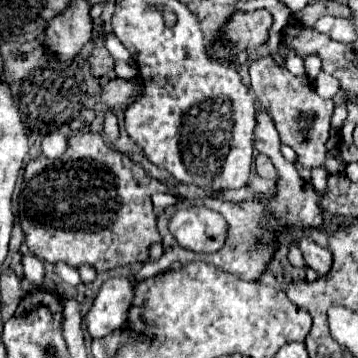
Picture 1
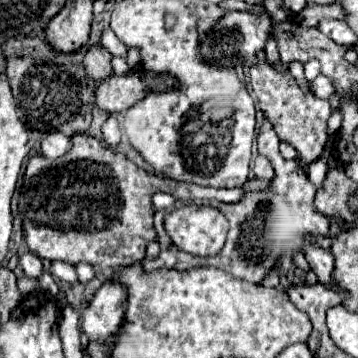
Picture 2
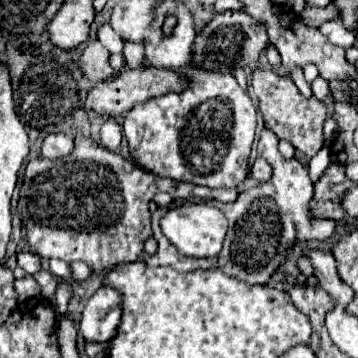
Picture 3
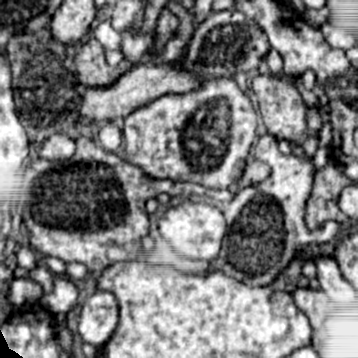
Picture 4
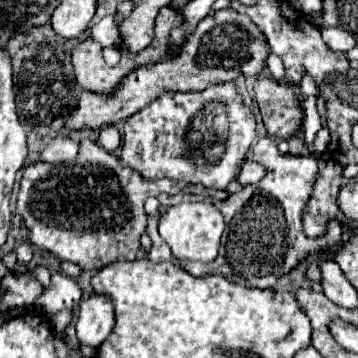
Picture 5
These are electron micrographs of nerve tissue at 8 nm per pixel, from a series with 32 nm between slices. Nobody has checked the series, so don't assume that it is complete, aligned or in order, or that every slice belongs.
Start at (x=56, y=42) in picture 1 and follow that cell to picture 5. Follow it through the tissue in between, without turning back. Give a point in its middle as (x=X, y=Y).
(x=70, y=20)

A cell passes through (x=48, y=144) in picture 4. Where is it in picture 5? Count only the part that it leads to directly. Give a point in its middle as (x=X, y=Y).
(x=61, y=149)

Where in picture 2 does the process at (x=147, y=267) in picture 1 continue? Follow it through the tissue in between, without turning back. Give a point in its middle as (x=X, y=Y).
(x=259, y=224)

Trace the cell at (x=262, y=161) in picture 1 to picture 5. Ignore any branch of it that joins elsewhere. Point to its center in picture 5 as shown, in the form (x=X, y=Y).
(x=252, y=172)

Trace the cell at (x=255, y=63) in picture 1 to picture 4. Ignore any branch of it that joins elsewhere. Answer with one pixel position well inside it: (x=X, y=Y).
(x=285, y=113)

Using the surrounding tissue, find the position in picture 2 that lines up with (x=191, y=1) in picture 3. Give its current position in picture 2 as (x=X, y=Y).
(x=191, y=1)

